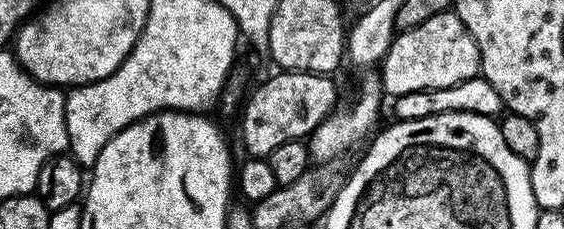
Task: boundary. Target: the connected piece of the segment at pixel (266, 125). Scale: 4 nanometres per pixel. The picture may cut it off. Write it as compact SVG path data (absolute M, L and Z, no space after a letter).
M277 72L254 94L252 91L239 114L241 138L248 153L255 158L265 158L279 148L279 144L287 144L287 140L308 139L314 128L338 105L333 80L324 74Z

